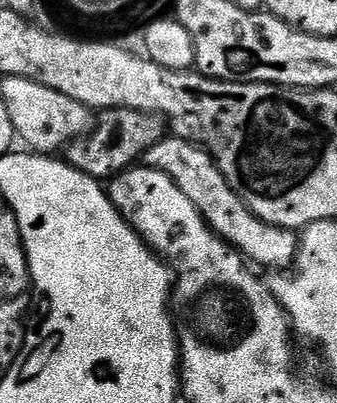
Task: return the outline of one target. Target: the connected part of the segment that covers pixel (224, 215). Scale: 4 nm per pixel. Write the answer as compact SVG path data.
M164 137L146 151L144 163L145 166L172 177L172 181L180 185L184 197L188 197L188 201L192 201L192 205L196 205L199 213L206 218L206 224L251 264L274 267L270 269L286 269L293 264L300 242L299 236L293 230L273 227L254 216L246 208L242 198L234 192L232 185L228 185L224 173L220 173L218 164L209 151L186 139Z

